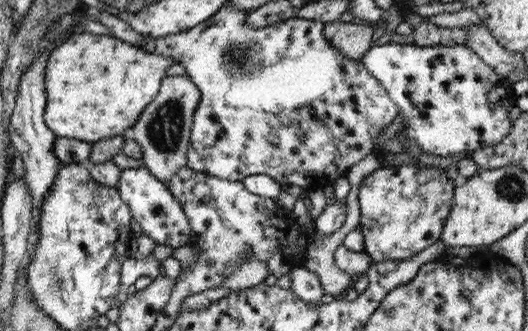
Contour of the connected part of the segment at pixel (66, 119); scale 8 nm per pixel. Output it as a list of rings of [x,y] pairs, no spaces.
[[[82,29],[77,30],[63,45],[57,47],[51,56],[47,91],[51,95],[47,109],[47,125],[61,137],[95,143],[100,139],[116,137],[133,129],[143,110],[158,97],[162,87],[162,79],[166,77],[168,67],[175,64],[174,57],[165,57],[157,53],[149,53],[143,47],[123,43],[113,35],[91,35]]]

